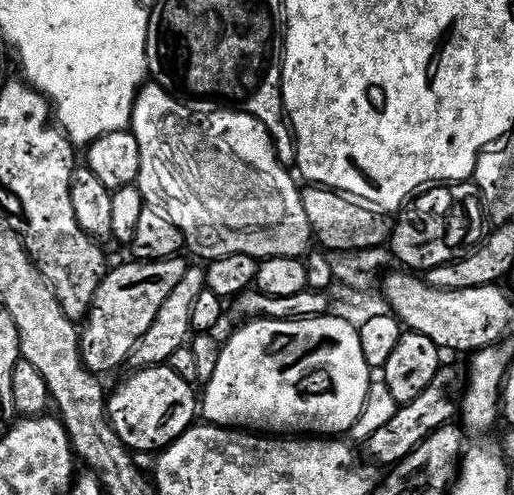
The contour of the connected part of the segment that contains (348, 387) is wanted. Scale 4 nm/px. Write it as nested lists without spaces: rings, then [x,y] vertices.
[[[322,315],[319,317],[304,317],[302,321],[247,321],[244,322],[237,330],[233,333],[233,338],[228,342],[227,340],[222,344],[221,354],[219,355],[219,363],[215,367],[215,375],[211,375],[209,381],[204,382],[203,389],[205,394],[202,392],[199,397],[199,413],[202,418],[210,425],[220,425],[222,427],[228,427],[234,431],[268,431],[273,435],[281,435],[286,429],[286,434],[289,435],[345,435],[350,432],[353,428],[353,424],[359,419],[359,415],[363,415],[363,407],[367,403],[367,395],[369,394],[369,387],[371,384],[371,370],[367,359],[363,359],[363,343],[359,343],[359,329],[356,324],[352,325],[349,321],[344,321],[341,317],[333,317],[334,315]]]

